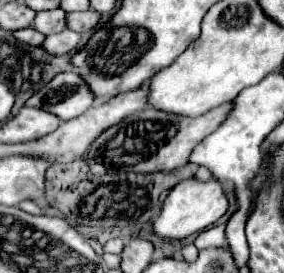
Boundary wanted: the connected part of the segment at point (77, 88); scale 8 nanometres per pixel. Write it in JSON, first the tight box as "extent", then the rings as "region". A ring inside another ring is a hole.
{"extent":[26,71,96,121],"region":[[[64,71],[56,75],[44,89],[28,99],[26,105],[40,107],[58,115],[62,121],[80,117],[92,103],[96,95],[90,93],[84,79],[76,71]]]}

